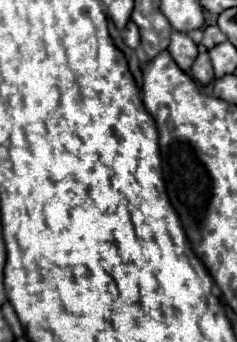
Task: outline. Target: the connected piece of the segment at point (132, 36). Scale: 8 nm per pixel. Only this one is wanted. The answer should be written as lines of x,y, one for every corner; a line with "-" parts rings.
129,22
129,24
125,26
125,30
123,30
123,40
125,40
125,44
127,44
129,48
137,48
137,46
139,46
139,30
137,30
137,26
135,26
133,22

